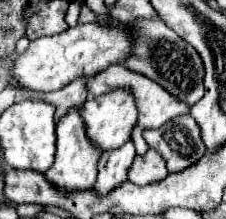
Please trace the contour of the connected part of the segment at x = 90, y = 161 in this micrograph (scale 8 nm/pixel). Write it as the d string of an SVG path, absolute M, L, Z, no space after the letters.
M72 109L66 117L60 119L56 127L56 157L52 169L44 173L46 181L64 193L92 189L96 183L96 163L100 159L100 151L90 143L84 131L84 121L80 117L80 109Z

